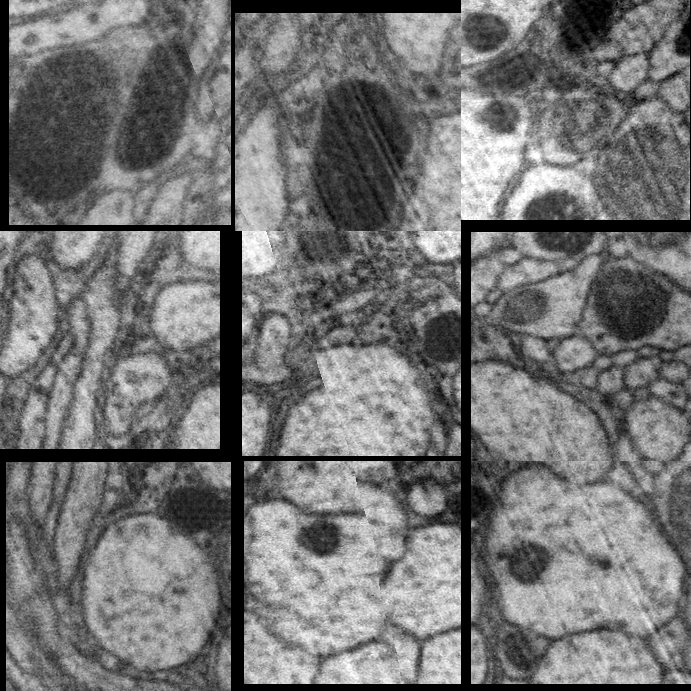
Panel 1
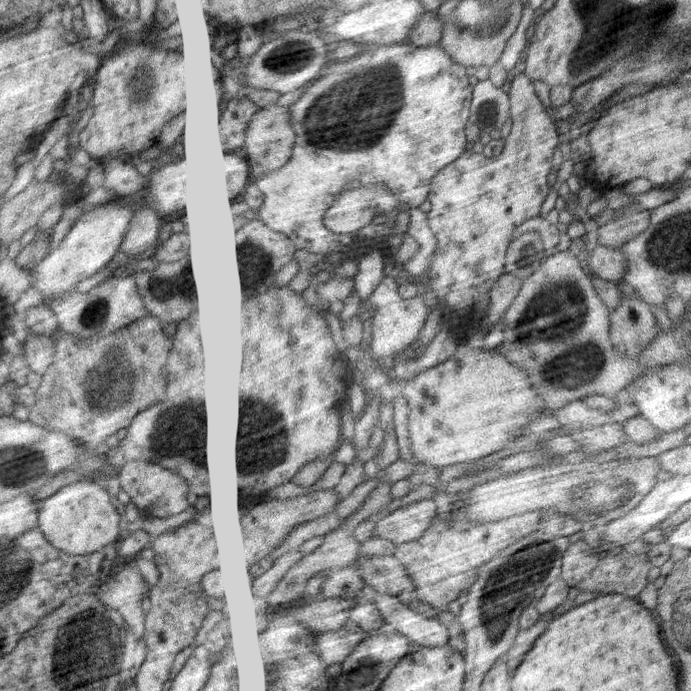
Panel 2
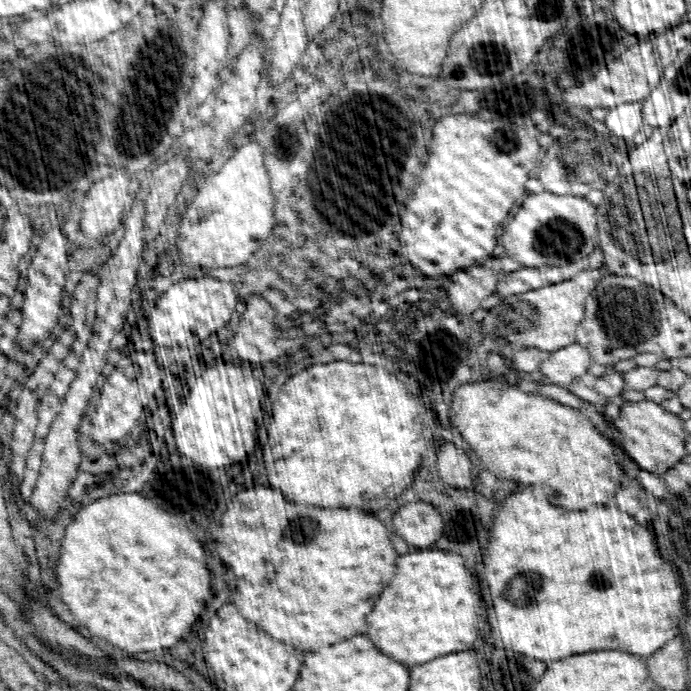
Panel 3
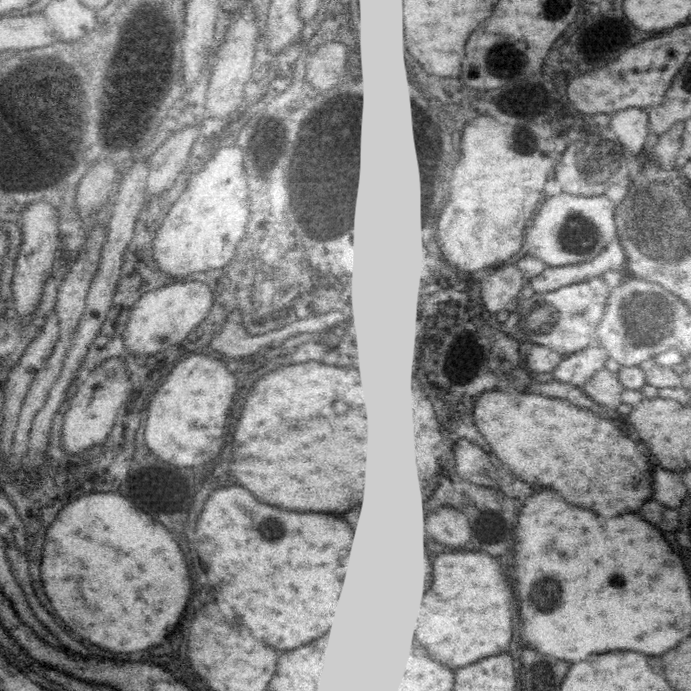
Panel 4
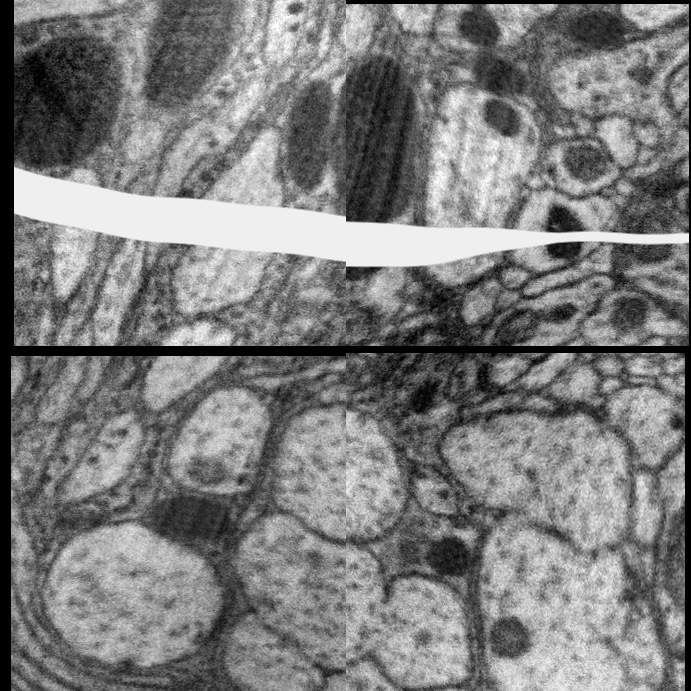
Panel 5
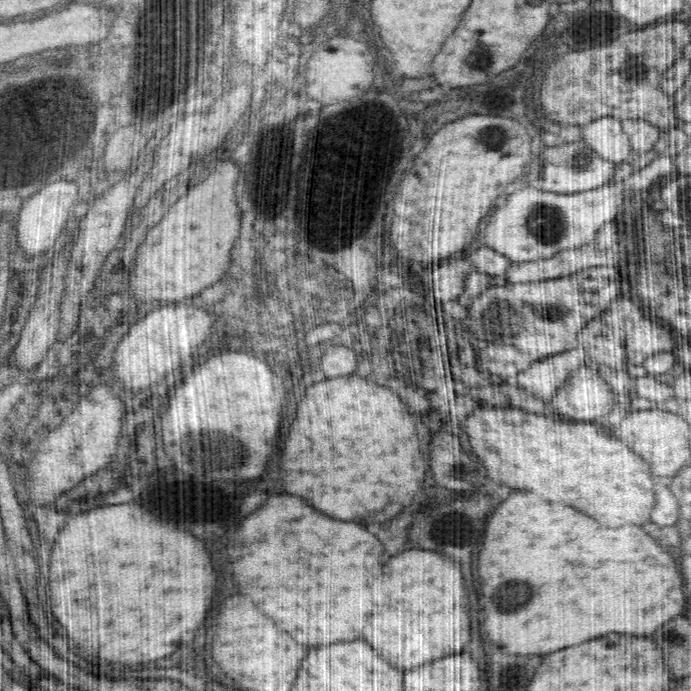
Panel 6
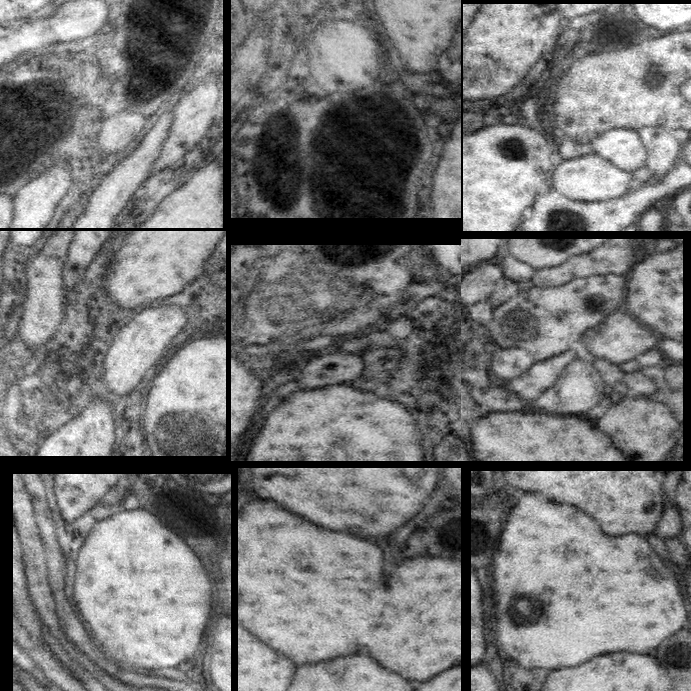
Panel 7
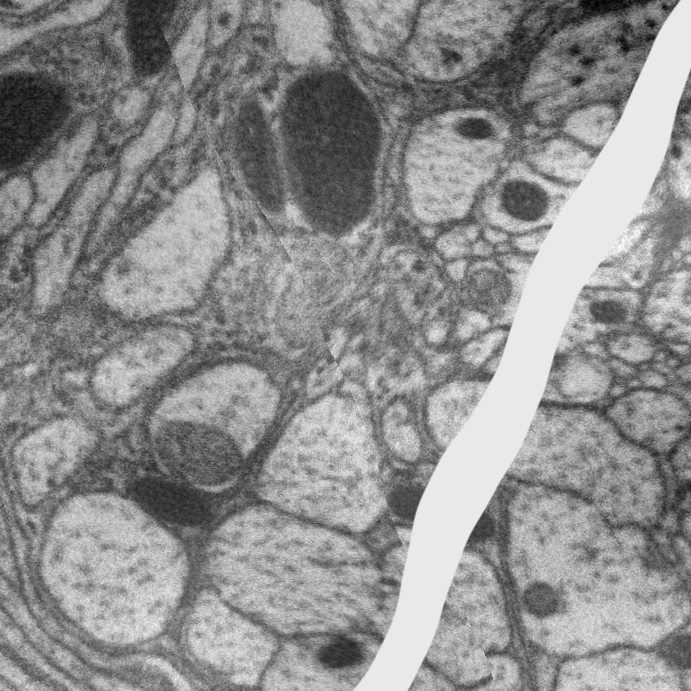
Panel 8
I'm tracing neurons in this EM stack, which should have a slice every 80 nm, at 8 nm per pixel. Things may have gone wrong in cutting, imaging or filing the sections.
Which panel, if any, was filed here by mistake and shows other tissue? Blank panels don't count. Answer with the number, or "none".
2

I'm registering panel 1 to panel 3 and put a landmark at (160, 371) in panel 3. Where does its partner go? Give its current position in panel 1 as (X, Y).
(156, 378)

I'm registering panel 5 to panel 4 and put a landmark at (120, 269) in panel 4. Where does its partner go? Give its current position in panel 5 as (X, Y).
(151, 296)

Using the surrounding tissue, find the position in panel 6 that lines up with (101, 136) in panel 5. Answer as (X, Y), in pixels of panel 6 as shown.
(79, 162)

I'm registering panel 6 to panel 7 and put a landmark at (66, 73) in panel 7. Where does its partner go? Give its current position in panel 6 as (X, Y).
(77, 73)

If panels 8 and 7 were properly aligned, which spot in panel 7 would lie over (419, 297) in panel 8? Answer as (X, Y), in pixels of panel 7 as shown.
(452, 341)

